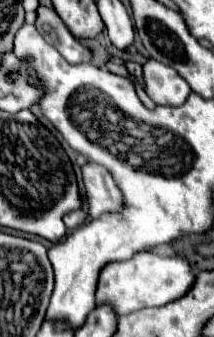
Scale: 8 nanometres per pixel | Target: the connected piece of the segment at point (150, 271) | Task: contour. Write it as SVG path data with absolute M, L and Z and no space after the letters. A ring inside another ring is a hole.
M141 251L125 263L109 263L101 269L101 279L97 283L95 301L97 305L111 305L117 315L127 315L143 307L161 307L169 301L183 297L193 285L193 273L185 259L181 257L161 257L157 253Z

